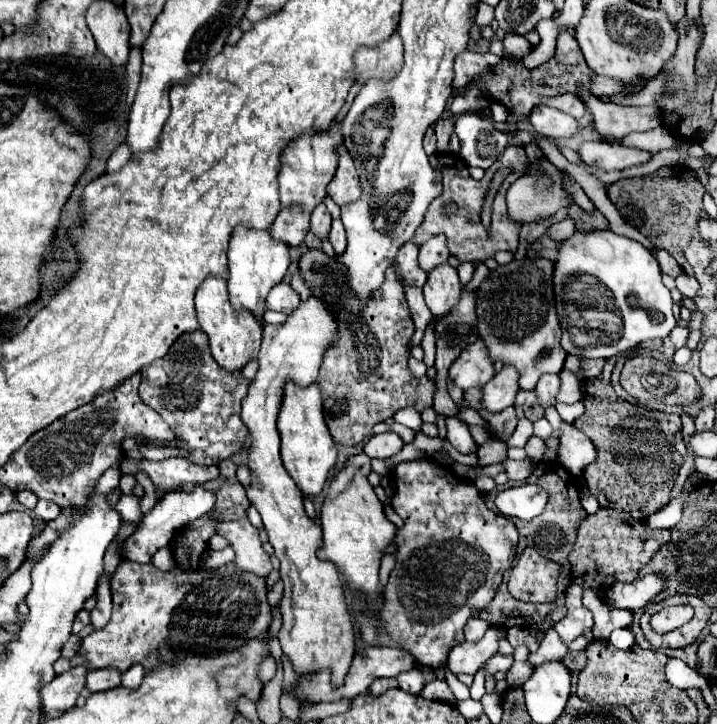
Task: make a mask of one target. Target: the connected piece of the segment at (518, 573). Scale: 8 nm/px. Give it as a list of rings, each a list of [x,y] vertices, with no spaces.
[[[524,548],[518,564],[508,578],[508,590],[524,602],[552,602],[557,594],[560,566],[538,554],[536,548]]]

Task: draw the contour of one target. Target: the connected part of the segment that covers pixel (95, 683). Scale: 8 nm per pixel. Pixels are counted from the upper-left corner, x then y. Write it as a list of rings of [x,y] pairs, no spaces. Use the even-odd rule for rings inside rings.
[[[102,668],[100,672],[88,672],[86,690],[88,692],[104,692],[120,686],[120,672],[112,672],[112,668]]]

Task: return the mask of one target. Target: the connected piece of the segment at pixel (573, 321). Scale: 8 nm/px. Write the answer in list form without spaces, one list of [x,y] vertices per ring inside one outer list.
[[[610,230],[576,232],[562,242],[554,294],[564,350],[580,358],[612,358],[644,340],[666,338],[676,326],[672,294],[662,282],[658,260],[640,242]]]

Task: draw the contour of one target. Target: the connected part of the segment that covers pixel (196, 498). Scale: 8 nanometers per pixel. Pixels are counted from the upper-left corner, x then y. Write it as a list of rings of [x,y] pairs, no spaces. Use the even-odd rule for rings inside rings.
[[[198,484],[192,492],[184,492],[184,490],[176,490],[176,492],[170,492],[166,494],[162,500],[158,500],[156,508],[144,516],[142,524],[138,526],[138,530],[128,536],[126,544],[124,544],[124,552],[126,552],[126,560],[136,560],[136,562],[148,562],[152,560],[154,552],[160,550],[162,546],[168,544],[168,540],[172,538],[174,530],[202,518],[204,514],[208,514],[216,504],[216,494],[214,492],[208,492],[204,488],[204,484]]]

